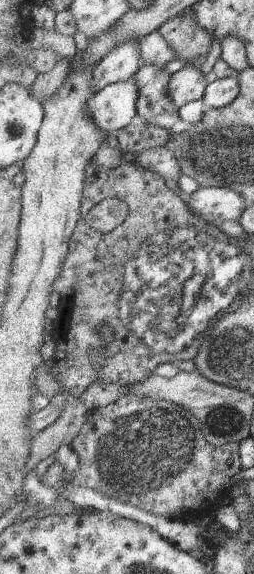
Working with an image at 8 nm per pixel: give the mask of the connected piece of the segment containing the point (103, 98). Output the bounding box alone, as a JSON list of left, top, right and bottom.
[88,77,140,131]

